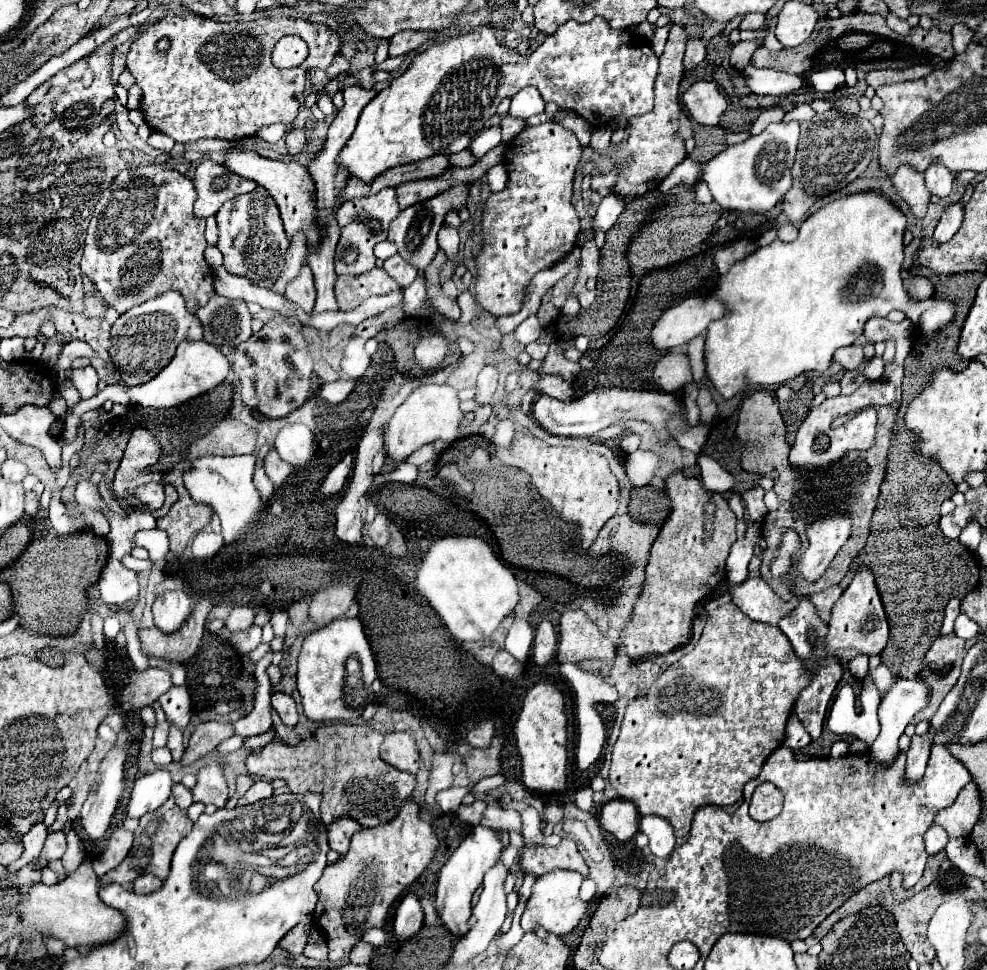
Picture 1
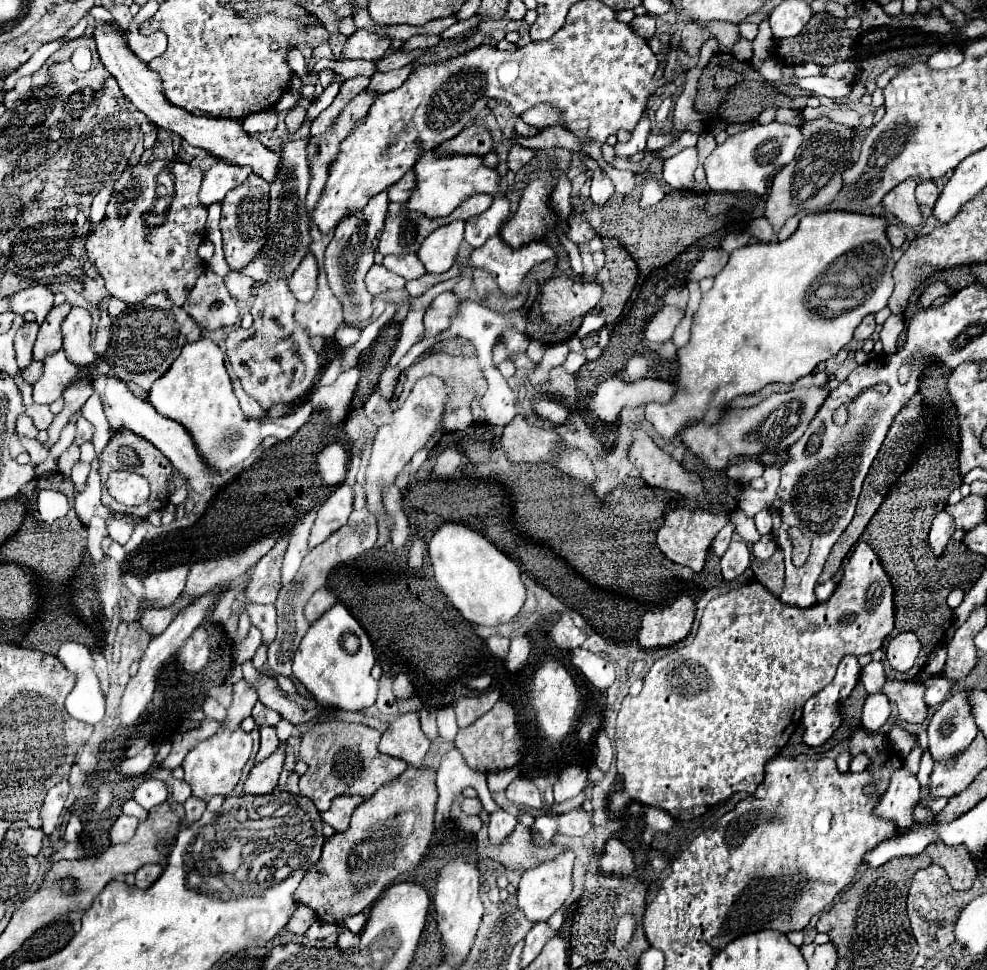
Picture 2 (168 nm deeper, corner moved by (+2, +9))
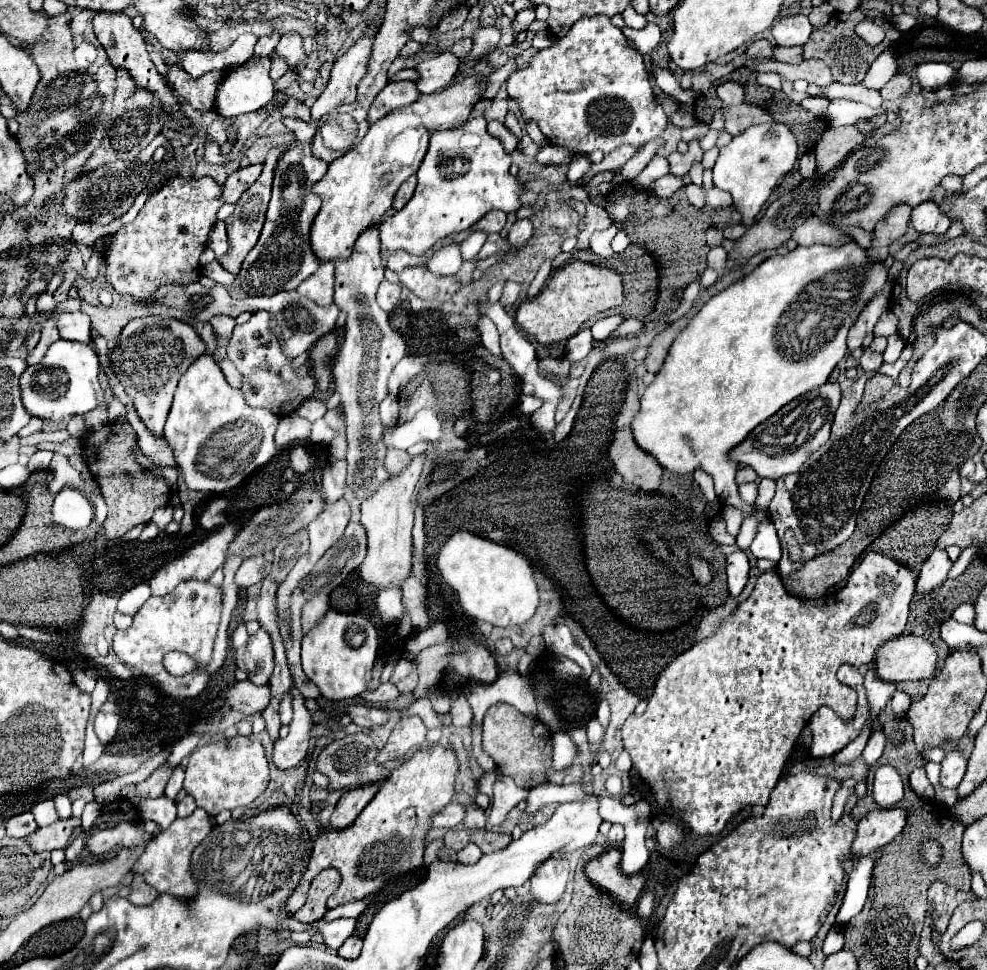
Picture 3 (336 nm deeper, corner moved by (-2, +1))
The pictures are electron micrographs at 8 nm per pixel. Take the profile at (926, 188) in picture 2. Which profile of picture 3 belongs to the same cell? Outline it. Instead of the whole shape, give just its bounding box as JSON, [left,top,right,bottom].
[911,201,949,235]

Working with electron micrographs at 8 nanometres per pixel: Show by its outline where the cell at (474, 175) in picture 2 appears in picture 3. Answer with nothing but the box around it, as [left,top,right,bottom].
[379,117,523,267]

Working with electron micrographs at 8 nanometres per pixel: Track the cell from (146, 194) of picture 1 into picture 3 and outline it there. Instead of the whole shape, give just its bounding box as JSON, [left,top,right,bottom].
[105,177,221,299]

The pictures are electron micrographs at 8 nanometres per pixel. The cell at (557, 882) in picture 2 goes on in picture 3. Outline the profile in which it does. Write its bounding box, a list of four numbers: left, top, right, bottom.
[531,857,569,903]

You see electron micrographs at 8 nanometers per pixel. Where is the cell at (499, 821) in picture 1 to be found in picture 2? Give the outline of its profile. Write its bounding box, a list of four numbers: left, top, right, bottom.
[461,799,483,815]

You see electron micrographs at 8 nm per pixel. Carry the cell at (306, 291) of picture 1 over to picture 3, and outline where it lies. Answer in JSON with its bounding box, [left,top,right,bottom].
[297,263,335,307]

